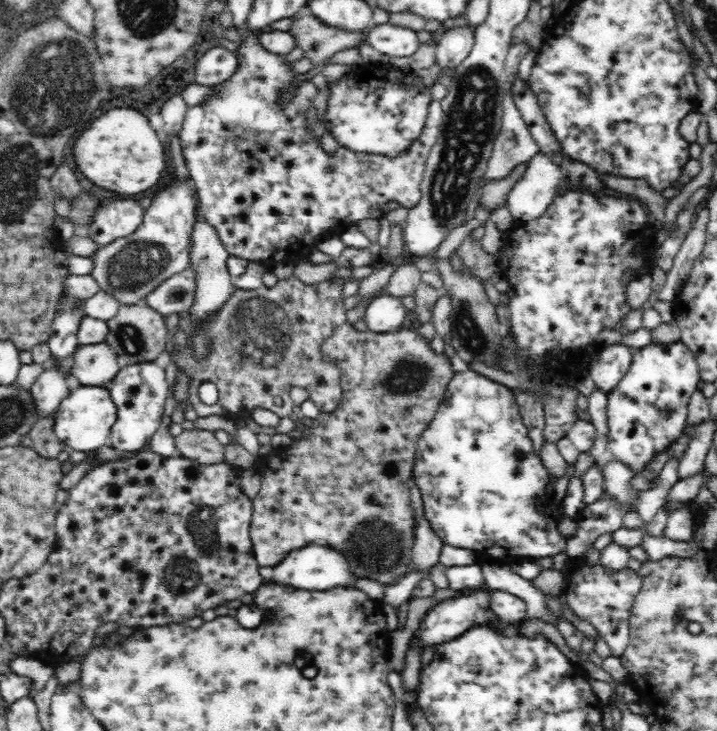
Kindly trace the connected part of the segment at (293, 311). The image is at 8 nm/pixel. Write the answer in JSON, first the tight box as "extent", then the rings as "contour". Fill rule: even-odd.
{"extent":[176,275,346,418],"contour":[[[294,275],[286,280],[279,280],[274,286],[251,291],[235,289],[221,309],[206,322],[206,329],[210,336],[210,352],[206,360],[198,363],[194,361],[192,343],[188,342],[185,349],[176,355],[179,370],[189,374],[190,391],[189,402],[200,417],[218,414],[236,414],[242,408],[262,407],[274,411],[280,418],[293,417],[297,409],[289,399],[288,394],[294,387],[305,389],[308,398],[316,404],[322,413],[336,410],[338,400],[342,398],[341,384],[339,384],[340,369],[332,362],[322,361],[322,344],[334,334],[337,326],[346,323],[346,310],[342,300],[342,284],[332,282],[314,283],[307,285]],[[203,383],[214,383],[218,389],[218,400],[208,405],[200,399],[198,391]]]}

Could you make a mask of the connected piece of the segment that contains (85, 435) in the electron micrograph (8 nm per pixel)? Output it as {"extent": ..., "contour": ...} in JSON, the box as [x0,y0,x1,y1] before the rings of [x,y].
{"extent":[52,385,117,454],"contour":[[[80,385],[62,399],[52,417],[55,420],[54,433],[68,450],[90,454],[110,443],[112,425],[117,421],[117,406],[106,386]]]}

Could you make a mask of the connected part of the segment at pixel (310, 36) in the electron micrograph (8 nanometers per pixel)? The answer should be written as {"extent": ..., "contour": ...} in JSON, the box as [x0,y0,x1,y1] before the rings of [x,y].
{"extent":[289,15,367,66],"contour":[[[314,15],[303,18],[295,18],[289,30],[295,36],[297,46],[302,48],[307,59],[306,66],[318,66],[324,64],[332,54],[346,49],[356,49],[366,42],[367,30],[350,32],[340,29],[338,26],[323,24]]]}

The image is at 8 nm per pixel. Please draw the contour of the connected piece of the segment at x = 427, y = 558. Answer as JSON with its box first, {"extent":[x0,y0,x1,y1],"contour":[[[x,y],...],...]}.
{"extent":[410,517,443,572],"contour":[[[425,517],[415,526],[414,544],[410,552],[410,572],[430,569],[439,562],[440,550],[443,542]]]}

